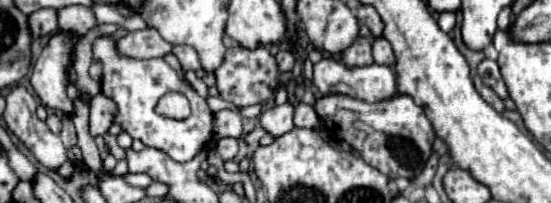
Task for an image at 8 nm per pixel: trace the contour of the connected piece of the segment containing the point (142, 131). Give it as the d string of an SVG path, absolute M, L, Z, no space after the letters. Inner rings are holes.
M97 38L93 42L93 60L103 66L101 78L101 92L117 104L117 112L113 116L113 124L119 124L131 138L141 140L145 146L157 148L165 152L175 162L189 162L193 160L205 144L213 138L213 112L205 98L201 98L193 86L179 76L175 68L171 68L163 58L149 58L149 60L135 60L123 58L115 52L113 38ZM169 92L185 94L191 102L191 116L177 120L167 118L155 112L155 106L161 96Z

